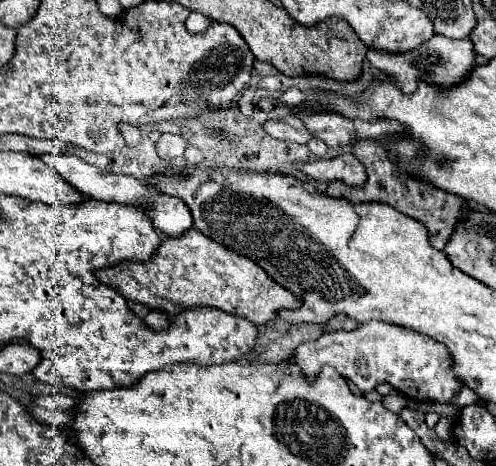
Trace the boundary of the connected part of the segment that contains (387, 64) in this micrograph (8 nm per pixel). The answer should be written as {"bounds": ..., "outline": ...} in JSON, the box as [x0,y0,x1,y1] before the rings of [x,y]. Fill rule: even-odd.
{"bounds":[367,35,475,93],"outline":[[[433,35],[433,39],[425,41],[421,47],[407,51],[407,53],[385,53],[385,51],[369,49],[367,59],[371,61],[373,67],[383,71],[385,75],[397,79],[397,85],[401,87],[401,91],[413,93],[417,89],[419,79],[425,79],[429,83],[443,85],[443,87],[463,81],[465,75],[475,65],[475,51],[473,51],[473,43],[469,39],[453,41],[453,39],[447,39],[443,35]]]}

